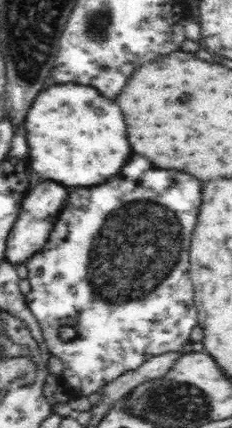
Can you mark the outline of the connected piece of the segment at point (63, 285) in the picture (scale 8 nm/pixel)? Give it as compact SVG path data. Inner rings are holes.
M133 155L133 159L123 167L121 175L117 175L111 183L105 183L105 185L93 187L93 189L73 189L67 193L69 197L65 201L65 207L60 209L55 223L51 226L51 235L47 243L26 263L31 286L31 291L26 294L26 302L43 328L43 336L45 336L49 351L63 361L65 366L63 375L66 378L63 382L68 383L71 397L82 395L88 397L121 373L139 367L143 360L149 359L149 356L178 348L183 342L190 339L193 328L199 326L199 314L194 302L194 285L188 272L190 266L188 251L190 233L193 231L194 224L197 223L198 211L203 203L203 187L205 187L205 181L187 171L161 169L161 167L155 167L153 163L145 161L141 155ZM62 325L72 326L76 330L73 339L61 341L56 338L56 329Z

